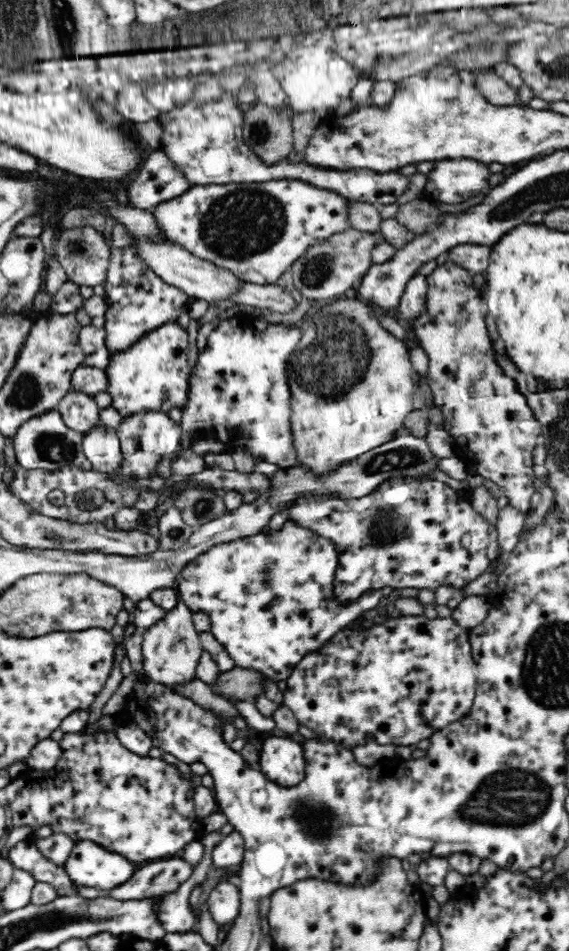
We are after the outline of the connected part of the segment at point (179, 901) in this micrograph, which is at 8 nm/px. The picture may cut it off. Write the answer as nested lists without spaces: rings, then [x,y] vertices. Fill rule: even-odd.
[[[218,831],[204,835],[201,839],[205,847],[205,856],[193,870],[190,878],[183,882],[178,890],[162,895],[162,900],[156,902],[158,919],[162,921],[164,930],[168,933],[186,933],[196,931],[196,912],[190,904],[190,892],[197,882],[202,882],[212,859],[214,846],[222,840]]]

